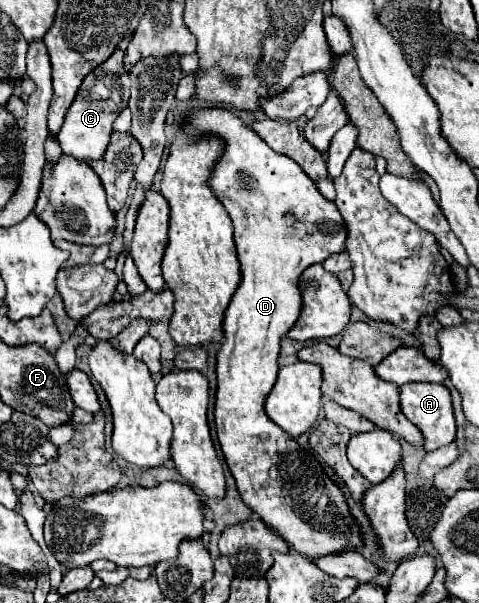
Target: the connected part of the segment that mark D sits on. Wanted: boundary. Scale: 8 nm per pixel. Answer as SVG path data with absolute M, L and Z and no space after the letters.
M204 109L192 111L186 117L186 129L192 135L212 133L226 141L226 151L220 157L216 169L210 175L210 187L220 203L226 207L232 225L234 225L234 243L236 255L240 261L240 285L232 295L232 301L224 313L224 341L216 353L216 403L214 403L214 421L216 435L222 447L226 465L236 479L236 489L242 501L256 513L260 519L276 531L292 549L308 559L320 559L344 551L354 551L364 545L364 535L350 513L348 499L344 491L326 475L322 465L302 449L296 439L284 433L266 413L264 401L270 389L276 383L278 375L278 355L280 339L292 329L302 309L302 293L298 287L300 275L306 267L314 263L324 263L332 253L344 251L346 227L336 205L320 195L312 179L302 171L302 167L278 155L274 149L264 145L256 133L242 123L236 115L222 109Z

